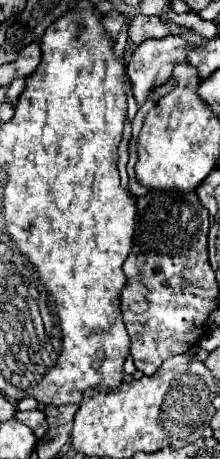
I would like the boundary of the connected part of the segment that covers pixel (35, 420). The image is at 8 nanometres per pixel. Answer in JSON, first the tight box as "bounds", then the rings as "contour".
{"bounds":[16,410,48,438],"contour":[[[30,410],[30,412],[16,412],[16,420],[20,420],[22,424],[26,424],[36,438],[42,438],[48,430],[48,422],[46,422],[46,414],[40,410]]]}

